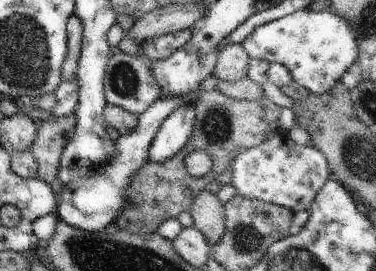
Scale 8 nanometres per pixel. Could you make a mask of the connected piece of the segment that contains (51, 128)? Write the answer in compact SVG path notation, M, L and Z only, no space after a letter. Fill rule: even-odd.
M75 114L65 118L46 116L41 123L35 143L29 150L38 164L37 177L51 184L58 177L61 154L75 131L77 118Z

